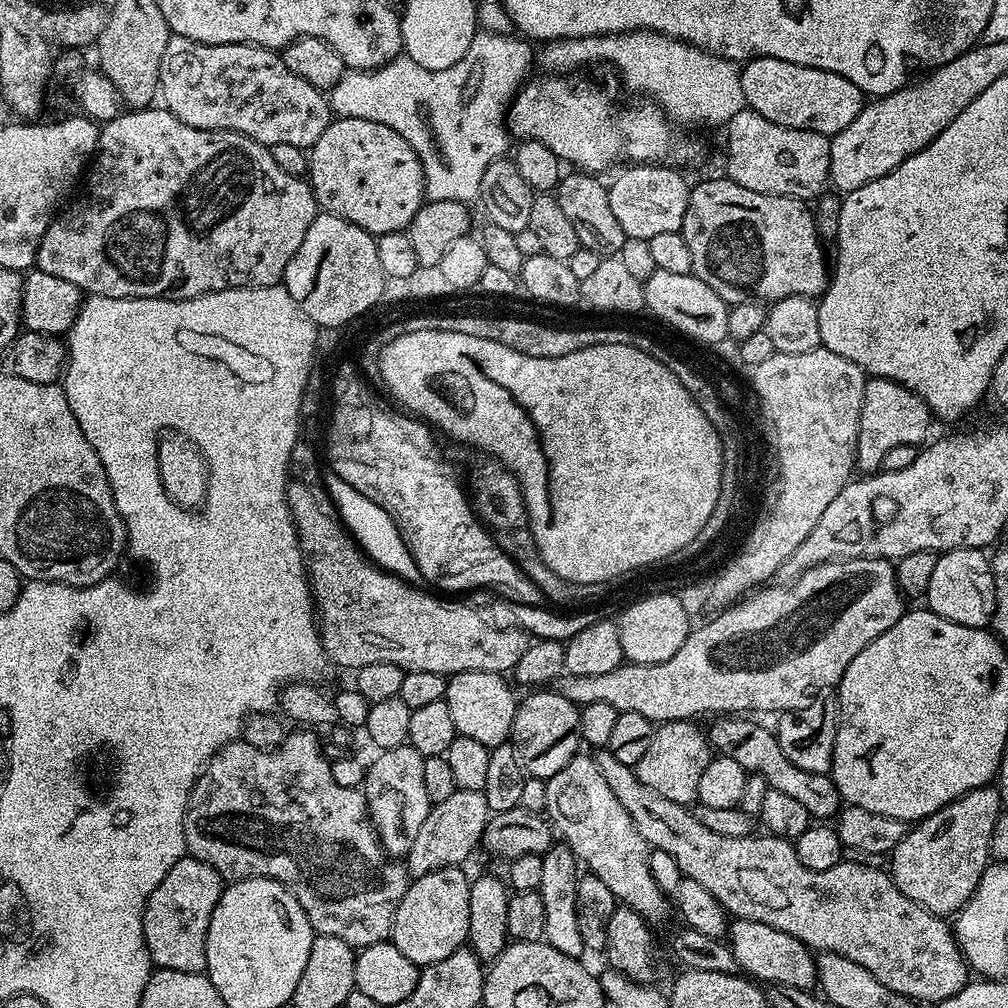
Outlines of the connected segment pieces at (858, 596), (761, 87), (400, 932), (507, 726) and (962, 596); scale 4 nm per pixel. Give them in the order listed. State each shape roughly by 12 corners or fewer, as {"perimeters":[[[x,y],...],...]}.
{"perimeters":[[[830,560],[674,658],[554,691],[653,722],[793,712],[906,611],[893,561]],[[757,56],[741,67],[745,105],[829,138],[866,105],[830,70]],[[463,867],[415,877],[390,943],[427,966],[468,943]],[[455,672],[444,701],[457,733],[509,743],[518,696],[499,672]],[[941,553],[927,609],[971,628],[991,623],[996,579],[989,555]]]}

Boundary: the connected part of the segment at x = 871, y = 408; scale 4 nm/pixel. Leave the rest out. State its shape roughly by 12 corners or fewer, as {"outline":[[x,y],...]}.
{"outline":[[865,379],[856,468],[923,445],[933,414],[917,392]]}

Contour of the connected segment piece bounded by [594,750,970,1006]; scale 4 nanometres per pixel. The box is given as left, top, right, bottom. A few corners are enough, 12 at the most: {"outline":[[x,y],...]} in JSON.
{"outline":[[607,750],[649,849],[733,917],[928,1006],[970,982],[949,921],[884,868],[726,838]]}

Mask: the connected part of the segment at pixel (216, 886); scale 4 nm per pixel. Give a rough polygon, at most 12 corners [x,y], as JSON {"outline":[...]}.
{"outline":[[185,854],[144,907],[156,968],[205,971],[222,878]]}

